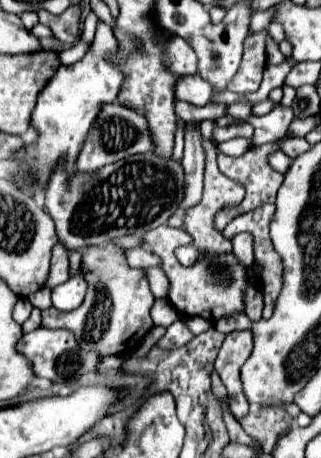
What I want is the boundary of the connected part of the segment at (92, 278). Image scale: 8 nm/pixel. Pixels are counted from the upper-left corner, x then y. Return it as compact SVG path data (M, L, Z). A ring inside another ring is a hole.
M113 241L103 247L89 247L81 259L81 271L85 271L87 295L81 307L63 313L55 307L43 311L43 327L51 329L69 329L75 333L81 349L95 349L103 355L123 355L127 353L131 341L141 341L153 321L149 311L153 307L153 293L143 269L131 269L125 259L125 249Z

